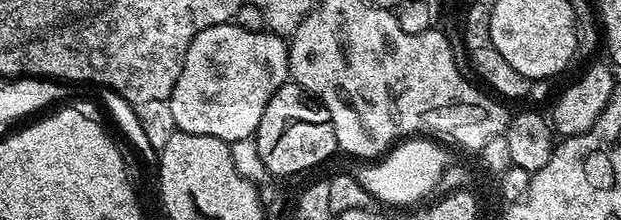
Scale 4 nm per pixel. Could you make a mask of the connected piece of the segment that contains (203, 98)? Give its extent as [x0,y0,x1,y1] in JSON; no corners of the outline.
[167,23,289,142]

